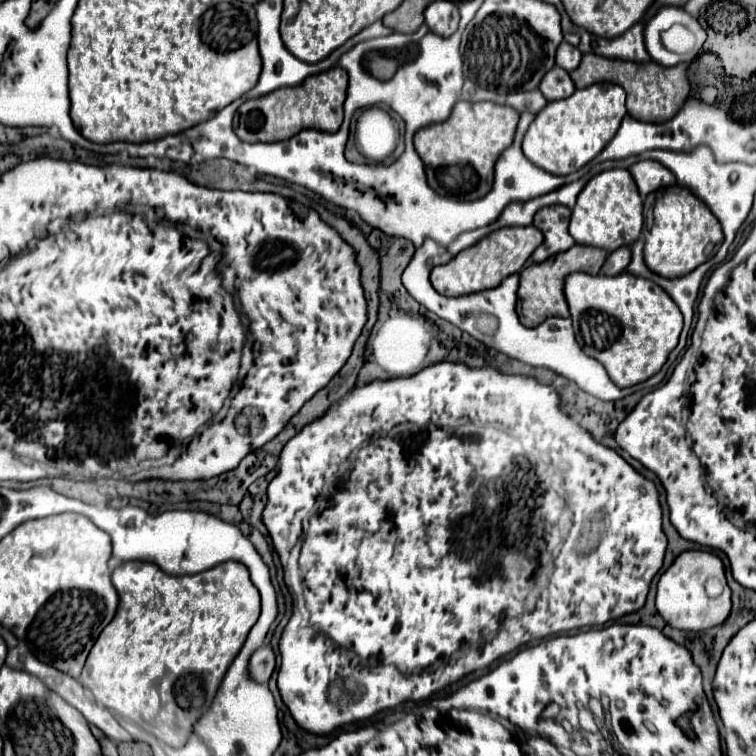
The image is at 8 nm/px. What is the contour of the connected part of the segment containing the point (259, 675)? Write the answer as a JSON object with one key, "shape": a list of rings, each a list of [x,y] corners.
{"shape":[[[261,646],[253,652],[249,660],[249,676],[261,684],[265,684],[275,670],[275,654],[271,646]]]}

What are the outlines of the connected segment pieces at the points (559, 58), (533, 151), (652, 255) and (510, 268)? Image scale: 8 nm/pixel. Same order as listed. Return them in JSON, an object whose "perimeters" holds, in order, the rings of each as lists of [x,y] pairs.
{"perimeters":[[[[561,42],[561,46],[557,48],[557,54],[555,54],[555,62],[557,62],[559,68],[571,72],[571,70],[575,70],[579,66],[581,52],[575,46],[571,46],[567,42]]],[[[603,82],[575,90],[569,98],[547,102],[547,106],[535,116],[523,138],[523,154],[535,166],[551,174],[571,174],[605,148],[605,144],[615,136],[625,114],[625,90],[619,84]]],[[[669,186],[655,190],[645,198],[643,210],[643,238],[645,238],[645,262],[649,270],[663,278],[685,276],[703,262],[707,262],[721,246],[723,232],[719,220],[707,208],[707,204],[697,198],[685,186]]],[[[515,226],[515,228],[499,228],[473,244],[471,248],[465,248],[459,252],[451,262],[433,268],[431,272],[431,284],[433,288],[443,296],[463,296],[471,292],[489,290],[501,284],[503,278],[511,276],[513,272],[519,272],[527,258],[535,252],[537,246],[541,246],[543,234],[535,226]]]]}

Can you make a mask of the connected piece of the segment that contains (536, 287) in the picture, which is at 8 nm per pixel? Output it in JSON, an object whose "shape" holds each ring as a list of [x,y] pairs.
{"shape":[[[575,244],[573,248],[555,254],[553,258],[541,262],[541,264],[531,264],[529,268],[525,268],[521,272],[521,282],[519,282],[519,292],[517,292],[517,314],[523,326],[533,328],[537,324],[541,324],[545,318],[551,316],[569,316],[567,310],[567,302],[563,298],[563,280],[567,274],[571,272],[587,272],[587,274],[599,274],[603,262],[607,258],[607,252],[601,248],[593,248],[593,246],[581,246]]]}

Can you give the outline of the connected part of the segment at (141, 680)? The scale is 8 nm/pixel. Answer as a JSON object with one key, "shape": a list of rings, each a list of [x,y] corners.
{"shape":[[[131,560],[131,562],[125,562],[119,568],[115,568],[111,580],[113,580],[113,586],[115,586],[115,590],[119,594],[119,608],[117,608],[117,614],[113,616],[113,620],[103,628],[103,632],[95,640],[95,644],[93,644],[89,656],[87,656],[85,668],[81,672],[81,684],[93,694],[97,704],[101,704],[101,706],[105,706],[109,710],[115,710],[123,718],[133,720],[135,724],[139,724],[141,728],[145,728],[147,732],[157,736],[161,742],[165,742],[165,744],[169,744],[173,748],[181,748],[189,738],[193,722],[199,716],[203,716],[207,712],[207,708],[211,706],[213,696],[215,696],[215,692],[219,688],[219,682],[223,680],[223,674],[227,672],[227,666],[235,660],[235,656],[239,654],[251,626],[257,622],[257,618],[259,618],[259,592],[253,586],[253,582],[249,580],[247,566],[243,566],[241,562],[233,562],[233,560],[223,562],[223,564],[219,564],[219,566],[211,568],[211,570],[201,572],[201,574],[193,574],[193,576],[169,576],[159,566],[153,566],[151,562]]]}

